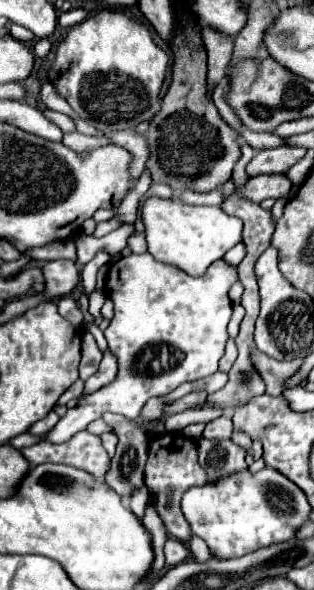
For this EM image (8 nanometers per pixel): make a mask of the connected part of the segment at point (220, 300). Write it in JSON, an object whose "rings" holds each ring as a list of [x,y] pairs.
{"rings":[[[149,252],[145,254],[131,254],[125,258],[119,258],[113,262],[107,274],[107,296],[115,302],[115,316],[105,330],[105,338],[109,342],[109,350],[115,352],[119,360],[119,374],[117,378],[103,386],[101,390],[81,398],[75,408],[69,408],[63,418],[45,434],[47,442],[65,442],[77,432],[85,430],[89,422],[101,418],[103,412],[115,412],[123,414],[125,418],[137,418],[145,402],[153,396],[167,396],[171,390],[175,390],[183,382],[199,380],[205,376],[211,376],[219,368],[219,360],[225,352],[225,342],[229,338],[227,324],[233,314],[233,304],[229,300],[229,288],[237,282],[237,270],[225,264],[223,260],[217,260],[207,268],[207,272],[199,278],[193,278],[185,274],[183,270],[153,260]]]}

